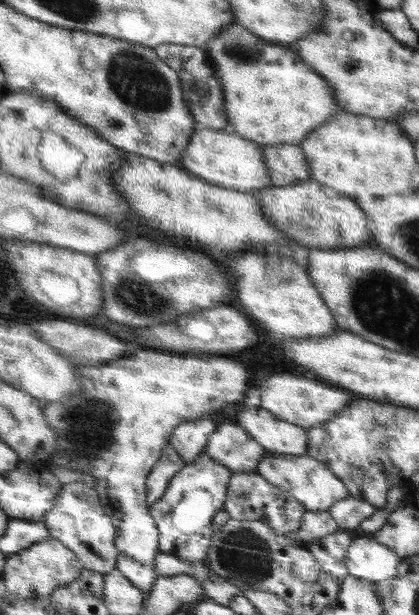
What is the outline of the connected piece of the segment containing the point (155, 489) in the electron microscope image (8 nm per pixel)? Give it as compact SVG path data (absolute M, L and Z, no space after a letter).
M166 444L163 448L162 456L156 461L152 470L148 473L145 486L146 502L150 508L156 500L160 500L164 496L164 492L171 478L182 468L187 462L174 450L170 444Z

